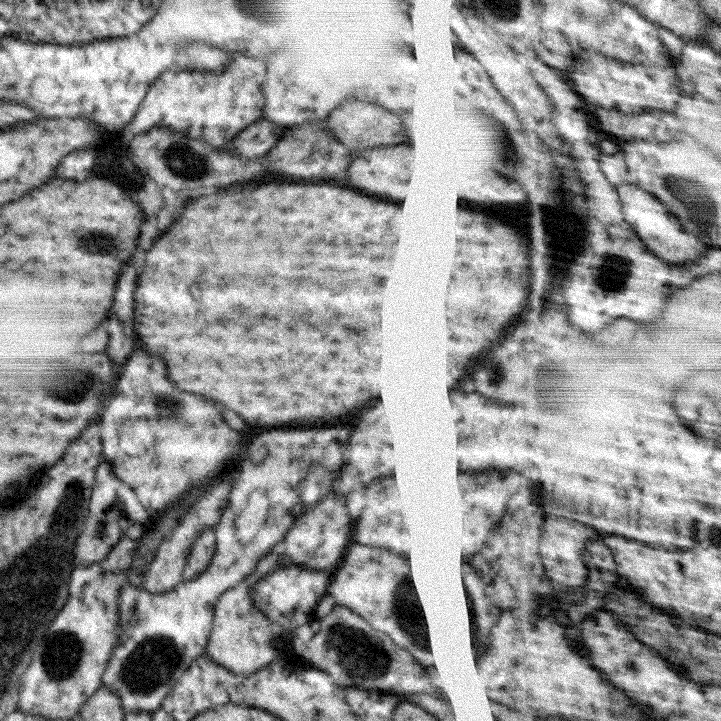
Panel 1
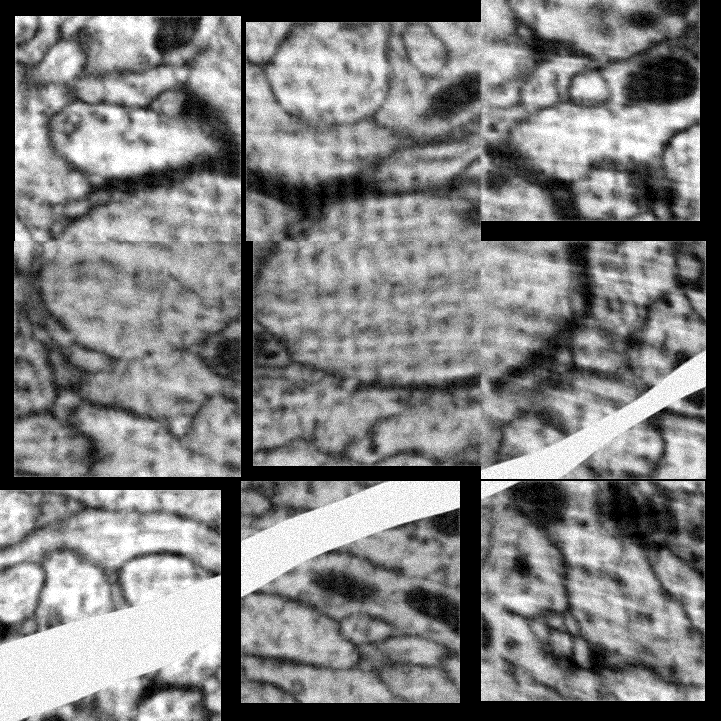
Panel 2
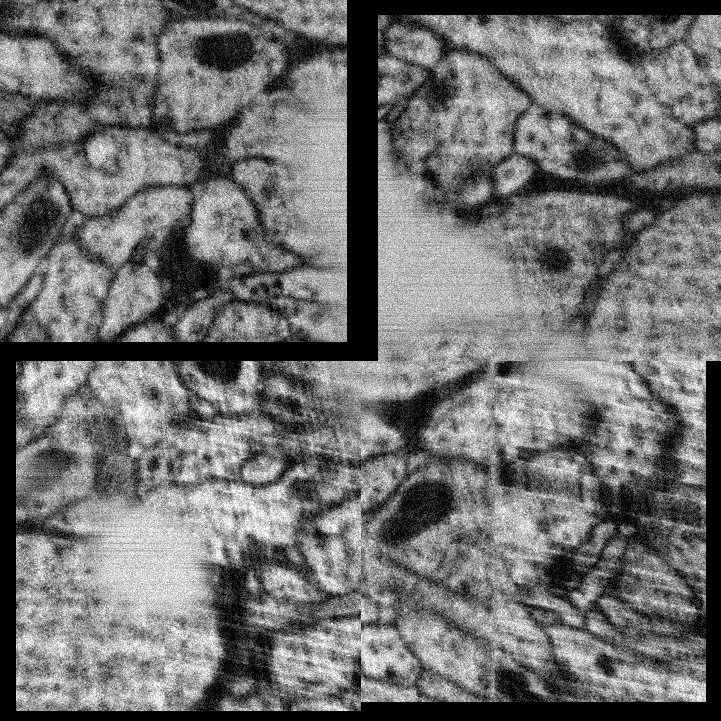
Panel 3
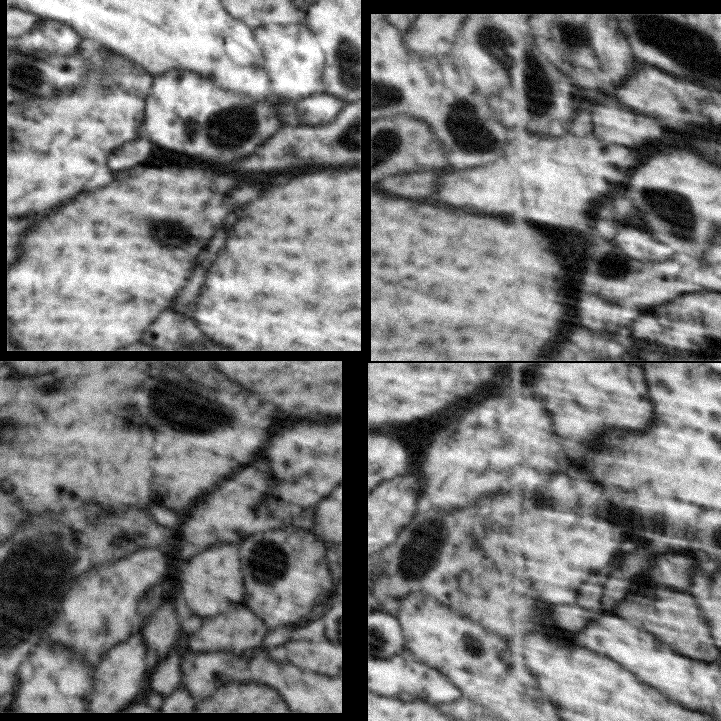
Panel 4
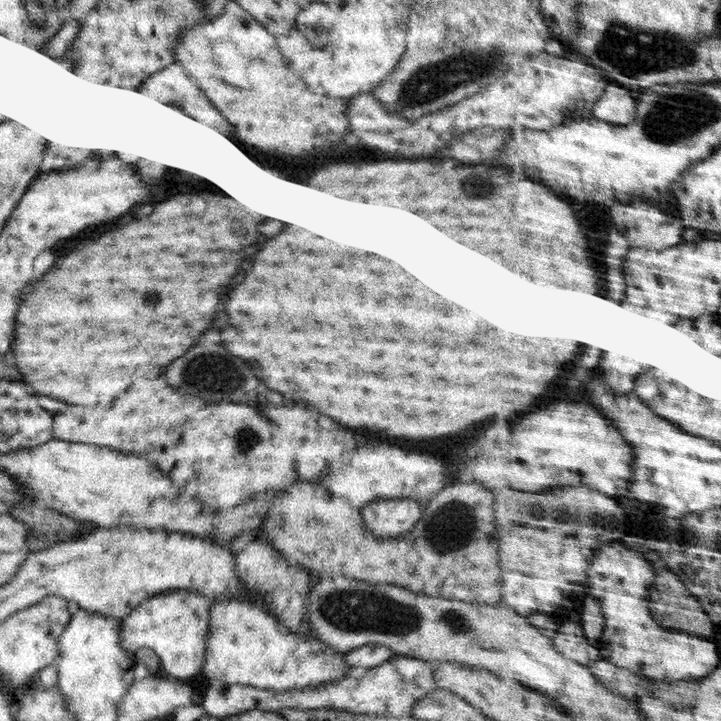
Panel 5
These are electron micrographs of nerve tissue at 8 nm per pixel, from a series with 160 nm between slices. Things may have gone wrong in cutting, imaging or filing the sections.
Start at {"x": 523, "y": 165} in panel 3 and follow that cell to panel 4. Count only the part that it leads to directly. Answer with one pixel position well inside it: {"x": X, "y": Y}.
{"x": 127, "y": 156}

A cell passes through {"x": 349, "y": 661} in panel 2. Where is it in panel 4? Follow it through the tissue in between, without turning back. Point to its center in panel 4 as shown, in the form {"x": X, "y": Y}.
{"x": 211, "y": 582}

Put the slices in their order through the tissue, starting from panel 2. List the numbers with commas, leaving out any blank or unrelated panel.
2, 5, 3, 4, 1

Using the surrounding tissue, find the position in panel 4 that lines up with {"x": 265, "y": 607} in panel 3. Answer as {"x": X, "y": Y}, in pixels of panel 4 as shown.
{"x": 620, "y": 270}

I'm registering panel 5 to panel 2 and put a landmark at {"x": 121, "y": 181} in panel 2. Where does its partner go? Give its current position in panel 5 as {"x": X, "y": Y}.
{"x": 113, "y": 226}

